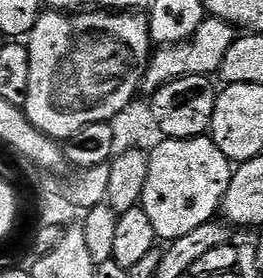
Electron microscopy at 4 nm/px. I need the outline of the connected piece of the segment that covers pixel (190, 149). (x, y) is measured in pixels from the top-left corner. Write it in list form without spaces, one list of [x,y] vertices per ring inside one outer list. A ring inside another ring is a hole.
[[[209,136],[202,138],[169,138],[160,141],[160,146],[149,154],[149,180],[145,180],[142,208],[145,216],[149,216],[153,224],[156,239],[174,240],[193,232],[193,228],[201,228],[201,224],[212,221],[220,213],[223,197],[229,188],[229,180],[233,173],[233,163],[217,148],[217,144]]]

